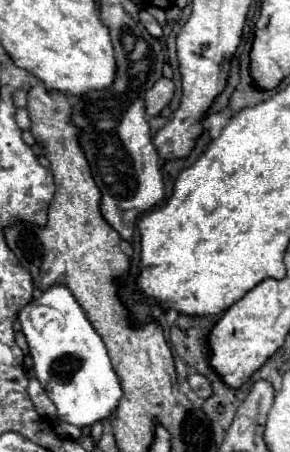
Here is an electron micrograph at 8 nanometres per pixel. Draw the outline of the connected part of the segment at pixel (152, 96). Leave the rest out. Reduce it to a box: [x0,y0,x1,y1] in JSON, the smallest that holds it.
[146,78,174,116]

